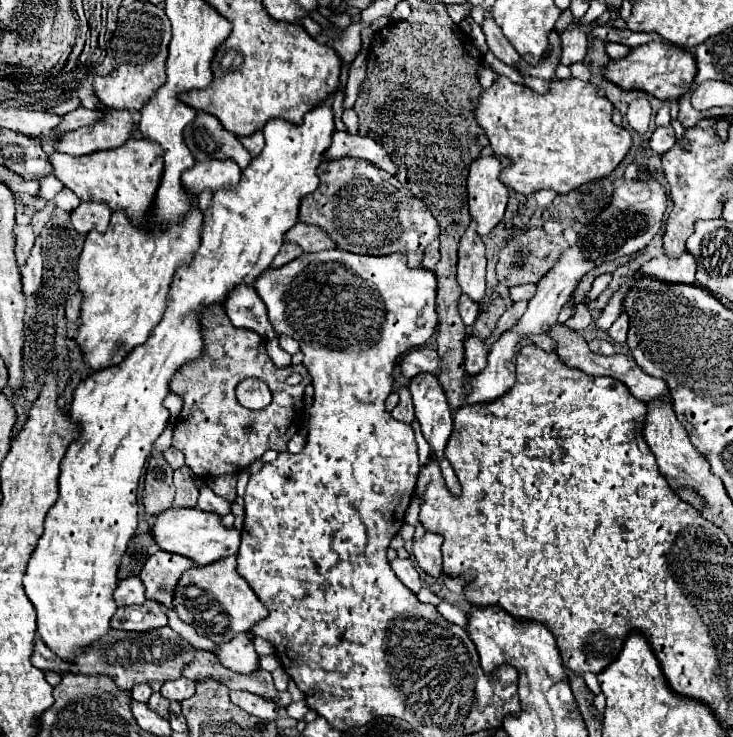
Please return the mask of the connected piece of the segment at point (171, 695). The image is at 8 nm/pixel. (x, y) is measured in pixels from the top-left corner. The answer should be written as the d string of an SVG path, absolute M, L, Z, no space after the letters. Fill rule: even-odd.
M178 678L174 682L164 682L162 688L160 688L160 694L166 698L166 700L176 700L176 702L182 702L186 698L190 698L194 694L196 686L194 682L190 682L188 678Z

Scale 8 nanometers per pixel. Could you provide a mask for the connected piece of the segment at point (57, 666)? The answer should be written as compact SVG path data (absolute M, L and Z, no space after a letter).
M36 638L34 644L36 646L34 646L34 654L32 654L32 664L38 670L42 670L42 672L50 670L50 672L58 672L58 674L70 674L70 672L74 672L70 668L70 664L64 662L62 658L58 658L58 656L54 656L40 638Z

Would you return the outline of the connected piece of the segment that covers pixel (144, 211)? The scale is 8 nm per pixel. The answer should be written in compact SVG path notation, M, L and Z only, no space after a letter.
M126 140L114 150L94 152L82 158L52 152L50 162L56 178L80 200L104 202L112 212L122 210L134 226L146 228L154 206L154 196L162 178L162 148L152 140Z

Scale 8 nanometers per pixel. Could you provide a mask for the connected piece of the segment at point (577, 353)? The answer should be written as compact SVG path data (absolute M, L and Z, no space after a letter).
M554 324L554 326L550 326L550 328L546 330L546 334L554 340L554 344L556 344L556 350L554 350L554 352L556 352L556 356L558 356L566 366L578 368L578 370L582 370L582 372L586 372L586 374L590 374L590 376L612 376L612 378L624 382L624 384L628 386L630 394L634 394L634 398L640 400L640 402L646 402L646 404L648 404L648 402L662 400L662 402L672 404L672 394L670 394L666 382L660 380L660 378L652 378L652 376L648 376L646 372L642 372L642 370L638 368L638 364L636 364L630 356L624 356L624 354L612 354L612 356L594 354L594 352L588 348L586 340L584 340L578 332L568 330L564 324Z

